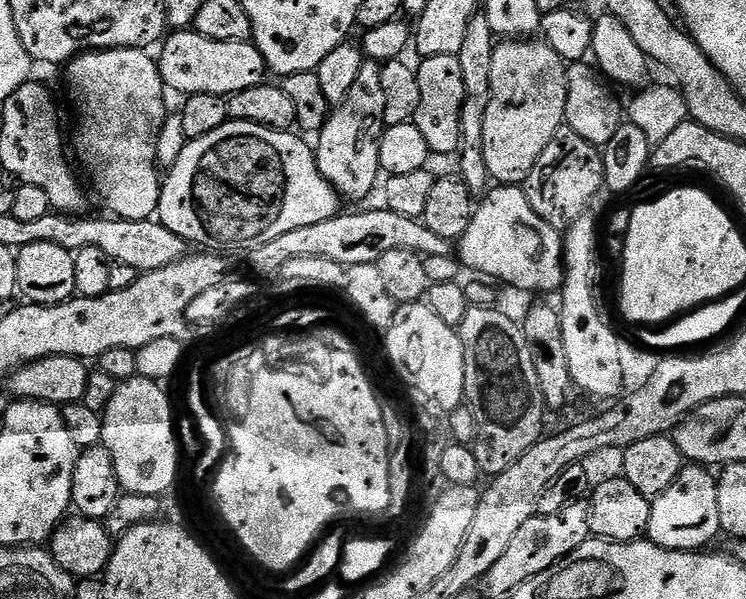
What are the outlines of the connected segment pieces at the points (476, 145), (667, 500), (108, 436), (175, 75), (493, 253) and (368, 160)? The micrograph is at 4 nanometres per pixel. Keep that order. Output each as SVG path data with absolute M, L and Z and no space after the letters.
M477 14L466 30L466 39L462 42L462 50L459 54L462 62L462 76L466 78L466 98L462 102L462 118L460 119L462 134L458 153L458 159L460 159L458 175L474 194L483 193L490 184L486 158L482 150L482 129L486 123L486 110L490 107L490 90L492 89L490 66L494 63L494 50L497 43L498 38L492 33L490 22L483 14Z
M685 466L674 483L652 500L647 539L671 552L695 552L707 549L707 544L721 535L717 477L708 472L704 466Z
M137 378L117 383L116 393L104 413L102 446L114 462L118 482L124 492L142 494L167 488L175 468L175 453L169 433L168 418L174 408L161 385L154 380Z
M176 30L159 45L158 51L165 89L184 92L185 97L214 94L227 98L266 80L264 59L252 42L218 42L195 30Z
M496 186L484 198L481 204L479 201L475 205L470 226L458 241L461 265L465 269L473 268L474 273L489 281L501 280L520 292L555 293L563 288L564 242L561 233L534 214L534 206L530 206L523 187Z
M379 87L353 88L349 96L329 111L328 121L318 133L314 151L316 165L330 182L332 187L340 193L345 201L364 200L372 192L376 179L382 176L380 167L380 143L384 137L384 93Z

